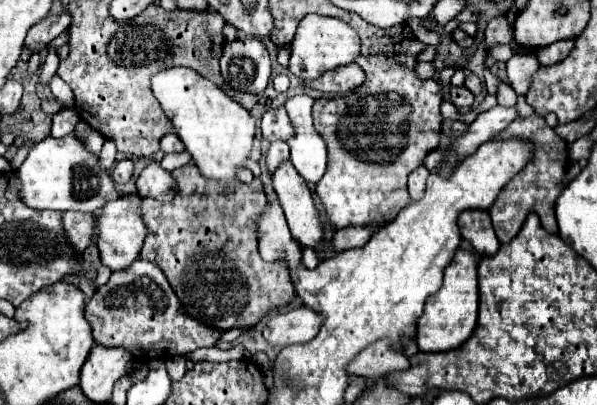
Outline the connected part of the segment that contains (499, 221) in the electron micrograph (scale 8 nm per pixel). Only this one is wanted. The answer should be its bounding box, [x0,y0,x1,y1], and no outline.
[488,115,568,243]

